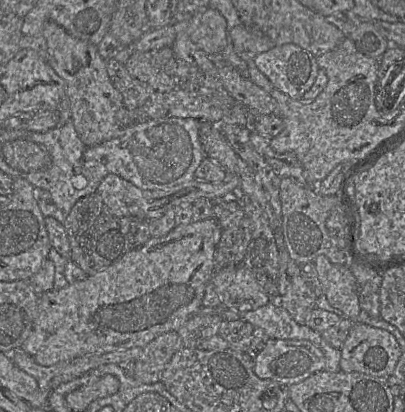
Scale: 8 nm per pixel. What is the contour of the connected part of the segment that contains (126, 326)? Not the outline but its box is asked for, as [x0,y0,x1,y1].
[21,217,221,366]

